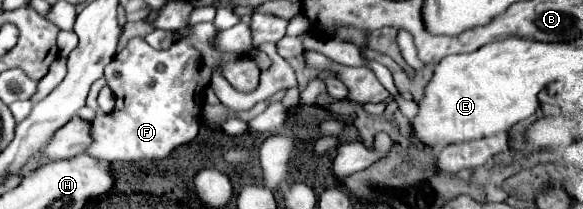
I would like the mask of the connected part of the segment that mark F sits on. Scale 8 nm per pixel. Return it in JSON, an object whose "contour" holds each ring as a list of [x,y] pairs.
{"contour":[[[211,22],[197,24],[191,30],[193,34],[189,38],[175,42],[167,50],[155,50],[143,38],[133,38],[115,54],[105,68],[105,80],[117,102],[111,114],[91,120],[91,146],[85,150],[87,156],[103,162],[163,160],[177,146],[191,142],[200,128],[194,119],[201,112],[199,94],[208,86],[215,66],[223,66],[223,76],[239,92],[251,92],[259,86],[259,68],[251,56],[229,56],[213,50],[211,40],[217,30]]]}

